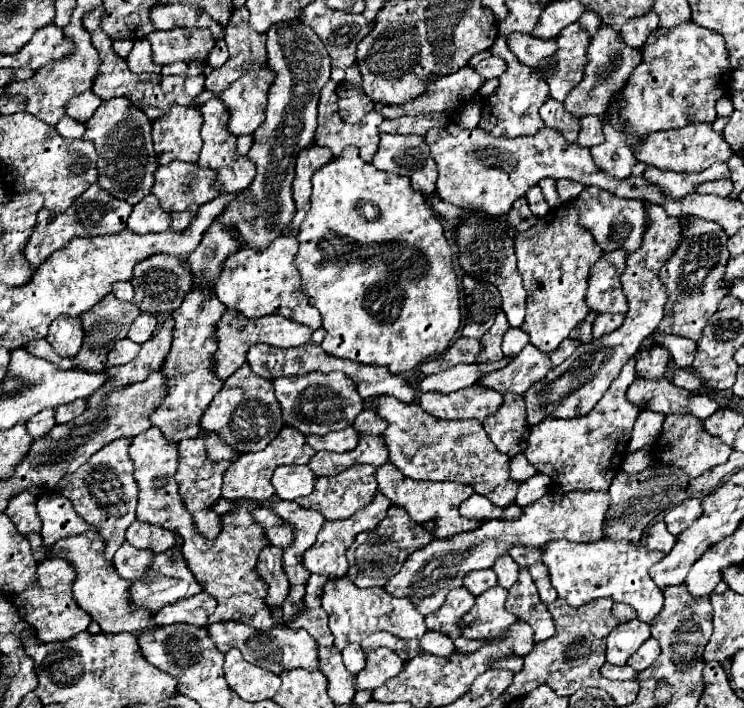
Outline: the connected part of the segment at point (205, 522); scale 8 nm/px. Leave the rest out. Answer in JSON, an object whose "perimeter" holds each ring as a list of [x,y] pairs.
{"perimeter":[[[203,509],[193,513],[193,523],[195,523],[195,529],[209,539],[215,539],[217,533],[221,531],[221,517],[213,509]]]}

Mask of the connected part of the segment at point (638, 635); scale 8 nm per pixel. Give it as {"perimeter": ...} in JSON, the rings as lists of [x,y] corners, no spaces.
{"perimeter":[[[633,619],[629,623],[621,623],[607,635],[607,661],[613,665],[623,665],[631,657],[635,649],[641,647],[645,639],[649,639],[649,623]]]}

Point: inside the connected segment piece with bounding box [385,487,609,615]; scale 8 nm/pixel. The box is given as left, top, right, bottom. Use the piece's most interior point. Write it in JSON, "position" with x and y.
{"position":[430,573]}

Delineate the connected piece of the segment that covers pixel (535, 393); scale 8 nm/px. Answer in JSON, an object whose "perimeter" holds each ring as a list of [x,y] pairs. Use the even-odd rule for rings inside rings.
{"perimeter":[[[645,201],[647,211],[647,229],[641,239],[641,247],[627,257],[627,269],[621,275],[623,293],[629,301],[629,311],[625,315],[623,325],[603,335],[601,339],[593,339],[587,345],[579,345],[571,359],[563,361],[559,367],[547,373],[539,383],[533,383],[531,389],[523,393],[527,407],[527,427],[541,423],[543,419],[575,419],[587,415],[595,403],[605,395],[611,381],[619,375],[621,367],[635,355],[641,341],[651,335],[659,321],[663,319],[663,305],[667,301],[667,293],[663,283],[657,279],[657,271],[665,265],[665,261],[679,247],[679,219],[669,217],[663,207]]]}

